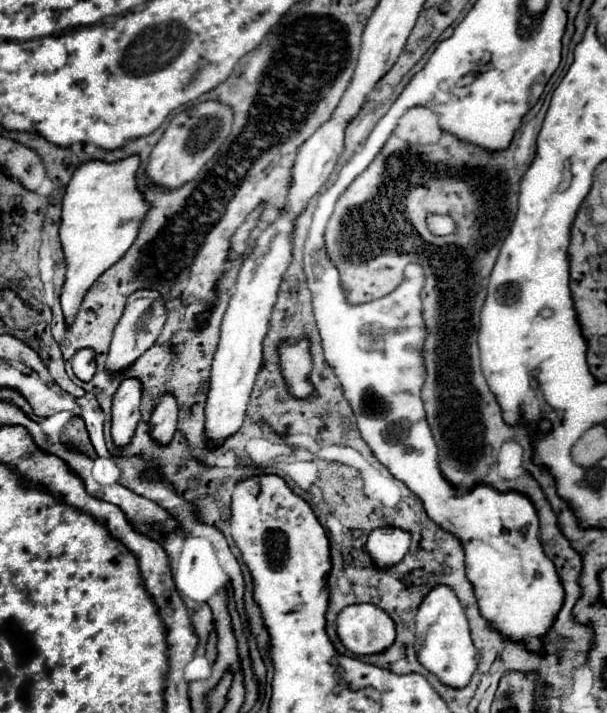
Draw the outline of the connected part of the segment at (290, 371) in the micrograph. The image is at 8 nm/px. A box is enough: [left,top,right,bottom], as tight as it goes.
[280,341,312,397]

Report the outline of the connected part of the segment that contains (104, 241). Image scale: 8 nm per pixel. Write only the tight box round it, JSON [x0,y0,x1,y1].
[60,155,152,325]

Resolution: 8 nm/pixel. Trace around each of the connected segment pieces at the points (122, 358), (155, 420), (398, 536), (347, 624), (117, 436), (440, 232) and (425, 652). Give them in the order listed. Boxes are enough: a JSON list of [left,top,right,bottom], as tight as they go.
[[106,289,166,371],[150,393,178,443],[366,527,412,567],[338,603,396,655],[112,377,142,447],[426,214,456,236],[416,585,476,687]]

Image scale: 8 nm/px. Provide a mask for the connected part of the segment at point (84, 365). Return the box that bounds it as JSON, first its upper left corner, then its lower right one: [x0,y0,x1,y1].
[72,349,96,381]

